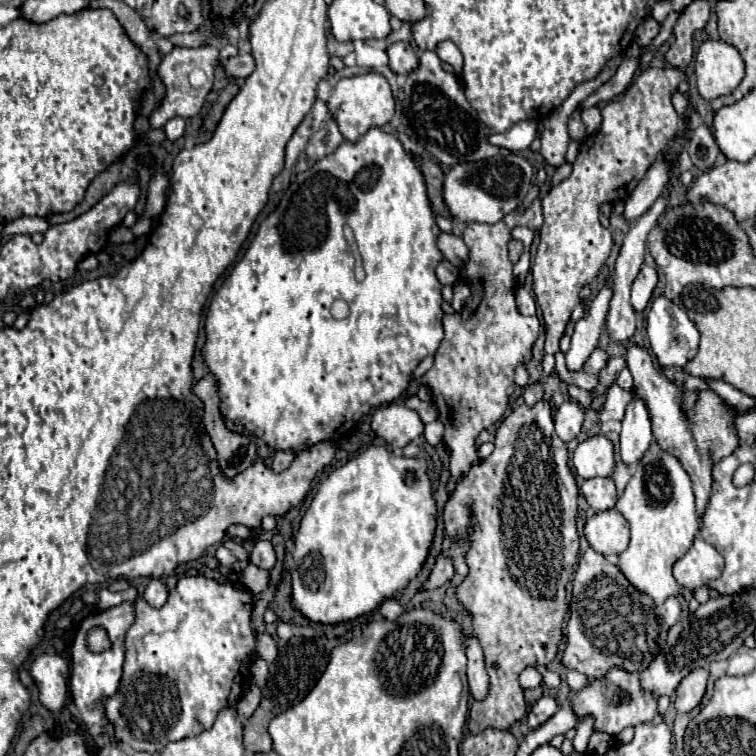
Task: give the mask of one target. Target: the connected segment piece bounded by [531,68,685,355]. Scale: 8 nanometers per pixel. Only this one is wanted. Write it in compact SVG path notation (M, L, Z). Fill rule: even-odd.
M647 68L647 70L643 70L633 80L633 84L625 90L623 96L619 96L617 100L611 100L603 106L603 110L601 110L603 124L601 124L599 132L591 138L591 142L581 142L579 156L573 162L571 176L567 180L563 180L561 184L557 184L555 188L551 188L549 194L541 200L543 226L539 230L539 246L537 246L535 262L531 266L531 274L533 274L533 292L537 298L537 304L541 306L543 320L547 324L547 340L544 343L546 354L555 355L559 352L561 336L563 336L565 326L571 318L571 312L581 302L581 290L597 278L601 266L605 264L605 260L611 252L611 246L613 246L611 234L609 234L609 229L599 222L601 204L615 202L615 194L619 194L619 192L621 192L621 196L629 196L633 192L633 188L637 186L637 182L641 180L641 176L647 172L649 164L657 158L657 154L661 154L667 148L667 144L681 130L681 120L673 108L671 96L677 92L679 82L683 78L685 78L685 74L679 68Z

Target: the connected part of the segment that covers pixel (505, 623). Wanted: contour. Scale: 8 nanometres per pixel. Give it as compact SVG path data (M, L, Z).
M539 400L535 406L521 404L501 422L495 434L493 454L467 472L443 510L447 536L453 540L467 538L469 542L465 554L469 576L457 588L457 596L473 614L473 630L485 652L485 666L491 680L489 696L483 702L471 704L467 720L471 734L479 734L489 726L505 730L521 720L527 714L527 704L519 686L519 674L529 664L549 664L557 656L561 624L567 610L565 586L579 556L579 534L575 528L577 494L577 482L569 470L567 446L555 436L549 402Z

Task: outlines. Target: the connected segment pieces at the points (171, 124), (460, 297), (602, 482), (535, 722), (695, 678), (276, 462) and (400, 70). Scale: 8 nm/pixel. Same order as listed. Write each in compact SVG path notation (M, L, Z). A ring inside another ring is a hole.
M173 118L173 120L169 120L167 124L165 124L165 134L167 134L167 138L169 140L179 140L181 136L183 136L183 130L185 130L185 120L183 118Z
M460 283L455 285L453 287L453 299L451 302L453 309L457 312L460 311L470 295L471 290L466 284Z
M593 478L593 480L585 480L581 486L581 492L585 496L585 500L589 502L593 512L605 512L615 508L619 494L615 490L615 482L613 478Z
M543 696L541 700L537 700L533 706L531 706L531 712L529 712L529 728L531 730L537 730L541 724L545 724L553 714L557 712L557 704L551 696Z
M697 668L693 672L689 672L689 676L685 676L685 680L681 680L681 684L677 686L677 696L675 696L675 710L679 714L687 714L691 710L695 710L703 696L705 696L705 688L707 688L707 672Z
M279 450L279 452L275 454L275 458L273 458L273 470L277 470L277 472L287 470L289 464L293 462L293 458L295 458L297 454L299 454L297 450Z
M395 42L393 46L387 48L387 56L389 56L389 66L393 66L395 74L409 76L419 68L419 56L415 54L409 42Z

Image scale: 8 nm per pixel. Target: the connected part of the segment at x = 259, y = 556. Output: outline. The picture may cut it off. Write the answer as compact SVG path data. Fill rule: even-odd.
M259 540L255 544L255 548L251 550L249 562L253 562L255 566L259 566L263 570L273 568L275 566L275 550L273 550L273 544L267 542L267 540Z

